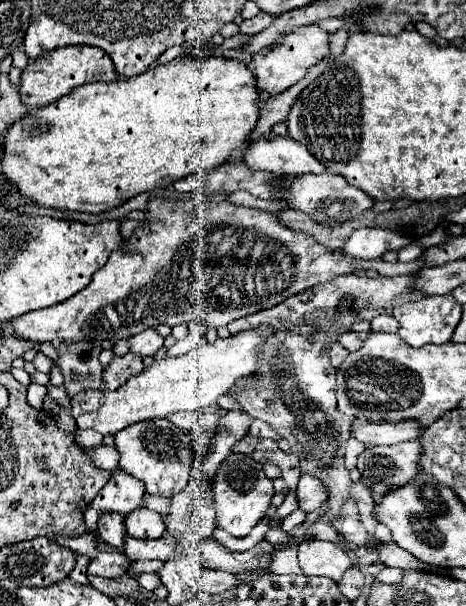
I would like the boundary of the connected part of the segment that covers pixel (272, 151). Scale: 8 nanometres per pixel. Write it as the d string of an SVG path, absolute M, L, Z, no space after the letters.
M270 134L262 138L248 150L244 150L242 160L252 170L270 172L276 176L300 176L326 172L326 166L316 160L302 144L294 142L290 136Z

